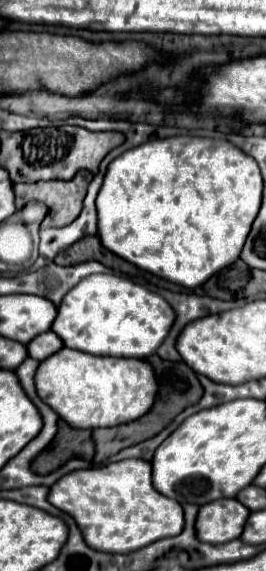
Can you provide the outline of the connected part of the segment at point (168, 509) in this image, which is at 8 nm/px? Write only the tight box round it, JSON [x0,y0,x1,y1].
[49,459,185,553]

